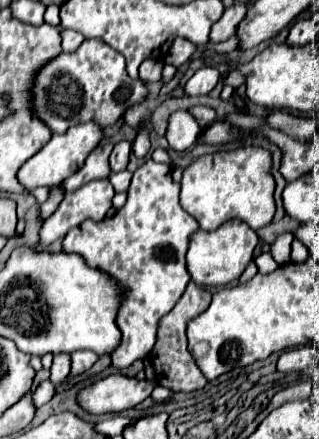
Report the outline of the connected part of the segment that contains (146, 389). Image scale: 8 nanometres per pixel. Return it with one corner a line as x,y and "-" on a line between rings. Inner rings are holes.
120,373
108,375
78,391
78,405
90,415
106,415
130,409
152,393
150,381
138,381

